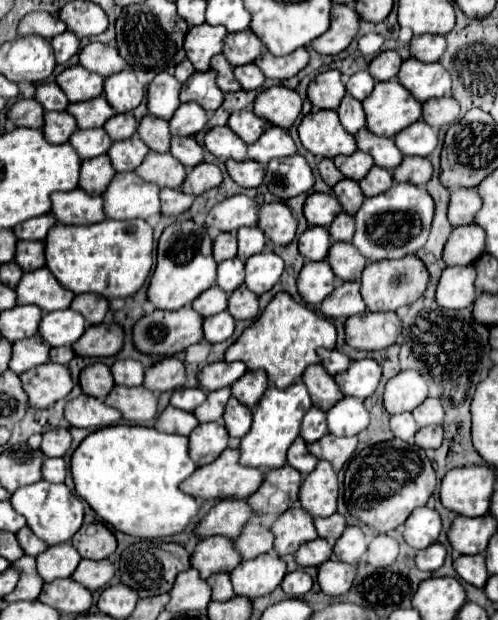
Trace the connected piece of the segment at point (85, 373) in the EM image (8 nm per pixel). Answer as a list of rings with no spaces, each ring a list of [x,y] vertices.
[[[91,364],[83,368],[79,374],[79,384],[87,396],[93,396],[99,400],[103,400],[107,392],[111,392],[111,388],[115,386],[111,370],[105,364]]]

